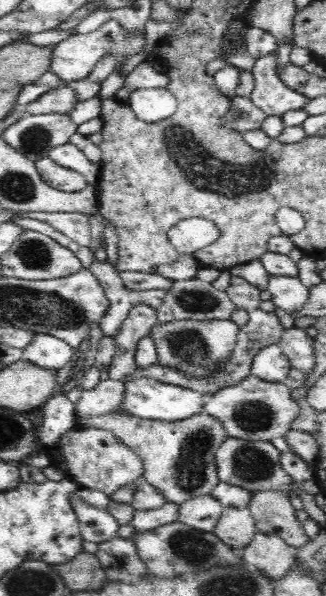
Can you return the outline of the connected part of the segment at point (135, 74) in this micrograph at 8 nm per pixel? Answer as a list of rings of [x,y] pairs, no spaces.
[[[147,60],[132,69],[126,77],[124,86],[116,93],[115,98],[127,102],[129,93],[133,89],[168,87],[167,76],[165,76],[165,73],[155,70],[153,64],[153,61]]]

